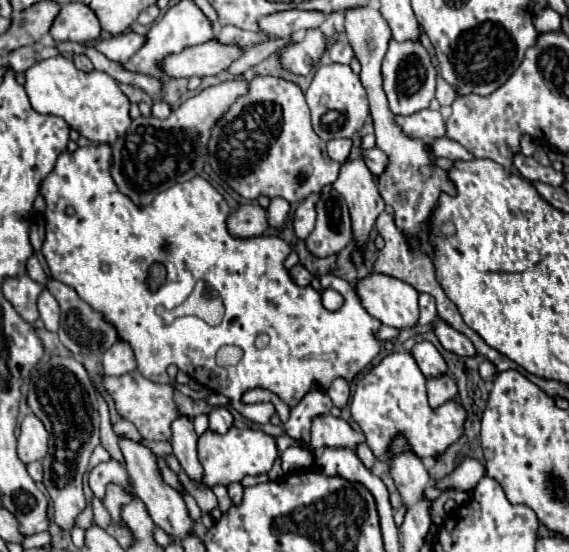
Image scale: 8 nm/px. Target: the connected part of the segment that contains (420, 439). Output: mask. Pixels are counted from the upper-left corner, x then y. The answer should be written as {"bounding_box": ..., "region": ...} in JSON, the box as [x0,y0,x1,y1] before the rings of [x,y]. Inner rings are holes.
{"bounding_box":[351,353,467,461],"region":[[[391,353],[387,355],[377,367],[373,367],[355,387],[355,395],[351,399],[351,415],[355,423],[365,433],[365,443],[373,451],[373,455],[381,461],[387,461],[391,457],[391,443],[397,435],[403,435],[407,445],[417,457],[441,457],[461,435],[463,435],[463,423],[467,419],[467,411],[459,401],[447,401],[439,409],[431,409],[427,403],[427,391],[425,391],[425,377],[419,371],[415,359],[411,353]]]}

